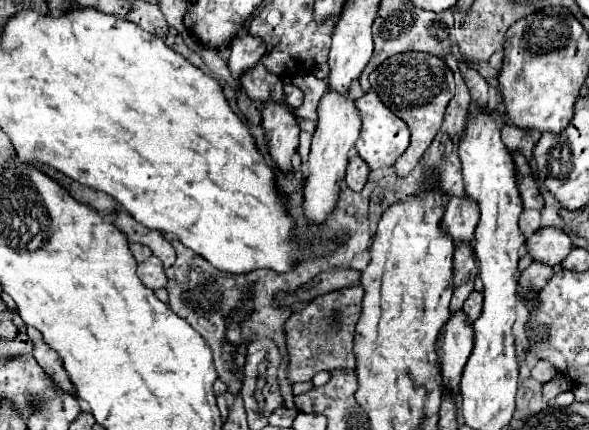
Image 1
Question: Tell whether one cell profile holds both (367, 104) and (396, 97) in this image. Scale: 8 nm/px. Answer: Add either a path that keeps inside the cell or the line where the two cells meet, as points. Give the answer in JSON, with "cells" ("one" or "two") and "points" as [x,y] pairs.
{"cells":"two","points":[[371,91],[376,92],[378,97],[384,102],[384,105],[387,105],[408,126],[411,137],[406,151]]}

